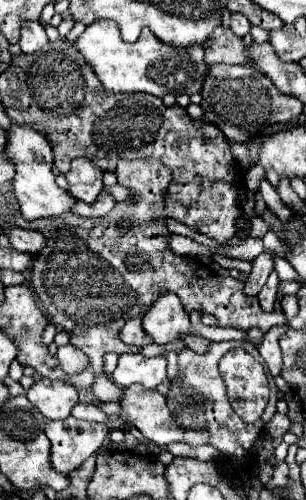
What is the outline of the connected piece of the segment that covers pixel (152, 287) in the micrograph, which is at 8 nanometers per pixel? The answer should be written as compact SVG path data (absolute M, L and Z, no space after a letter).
M164 164L156 166L156 176L148 176L148 180L138 180L138 182L120 182L118 184L130 184L136 194L136 200L132 202L120 202L110 214L106 214L104 218L98 218L98 222L114 222L110 218L120 218L120 216L130 216L130 220L134 220L140 210L142 204L142 220L146 220L144 224L136 224L132 222L132 228L128 232L110 232L110 230L98 230L96 234L70 234L70 214L66 220L62 218L48 218L48 220L34 220L34 222L26 222L22 216L16 216L16 224L22 228L32 228L44 234L46 238L46 246L44 250L40 250L34 256L34 264L32 264L32 274L30 274L30 282L40 298L40 304L44 306L44 312L50 316L50 320L58 326L58 330L64 330L70 334L70 344L74 344L76 348L80 348L88 358L90 358L90 366L88 370L92 370L94 374L102 374L102 358L106 352L116 352L116 354L126 354L126 352L140 352L140 348L136 346L126 346L120 340L120 328L124 326L124 322L132 316L142 316L156 300L156 296L162 290L172 290L182 306L186 308L186 312L198 310L198 312L208 312L212 316L218 318L220 326L230 326L230 328L240 328L240 330L250 330L254 326L258 326L262 332L268 332L272 326L282 326L286 324L284 312L264 312L258 304L256 296L244 296L244 286L240 280L234 278L220 278L218 274L214 274L208 266L198 264L198 260L194 260L192 256L176 256L168 250L166 246L166 224L164 224L164 198L162 198L162 190L168 188L170 180L172 180L172 170L164 168Z

